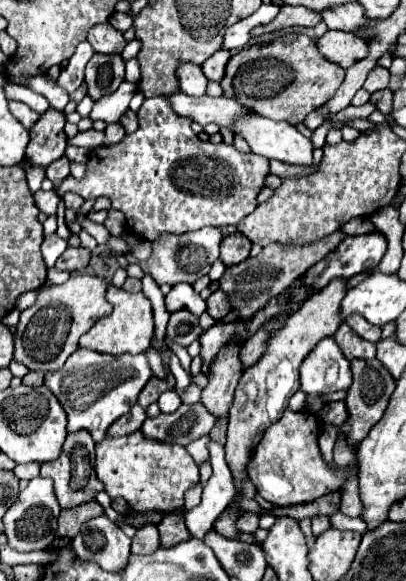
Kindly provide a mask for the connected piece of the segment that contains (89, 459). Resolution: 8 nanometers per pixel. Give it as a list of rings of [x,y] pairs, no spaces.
[[[80,431],[76,435],[68,435],[66,443],[62,447],[60,459],[56,459],[56,463],[44,463],[40,467],[40,475],[50,477],[54,481],[54,493],[56,493],[62,509],[80,507],[80,505],[92,501],[96,497],[96,493],[104,491],[102,481],[94,473],[94,443],[86,431]]]

